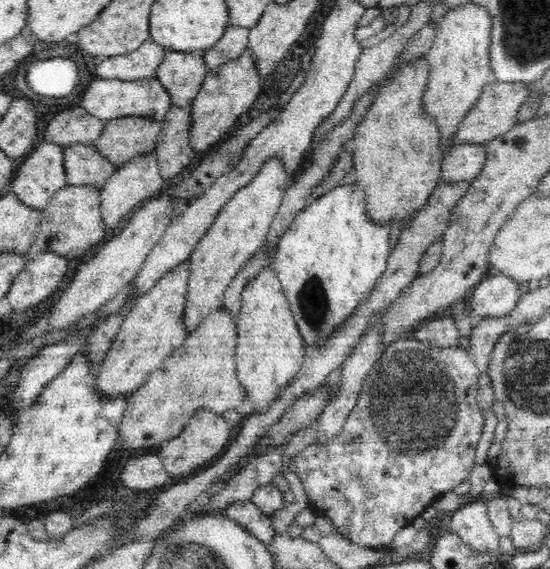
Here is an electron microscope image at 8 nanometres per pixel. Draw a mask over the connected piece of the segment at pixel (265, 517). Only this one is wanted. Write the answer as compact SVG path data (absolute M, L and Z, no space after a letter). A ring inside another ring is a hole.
M253 501L233 502L223 510L225 516L239 523L247 532L268 544L273 542L276 530L269 515L257 508Z

